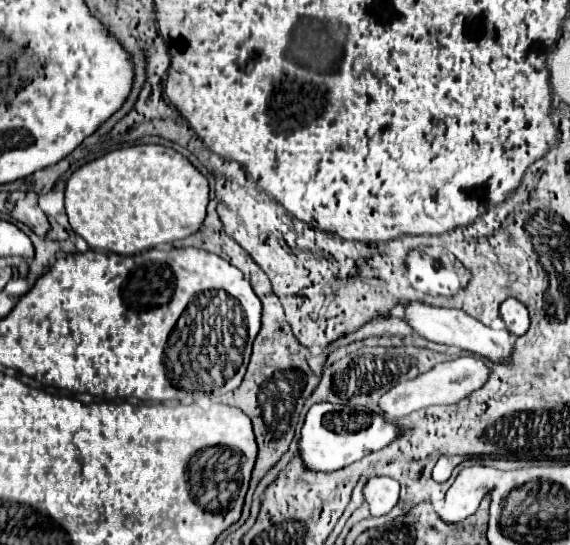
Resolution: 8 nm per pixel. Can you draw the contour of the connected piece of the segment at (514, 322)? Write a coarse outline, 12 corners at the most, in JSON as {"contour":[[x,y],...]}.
{"contour":[[516,298],[500,304],[506,328],[522,336],[530,318],[526,306]]}

